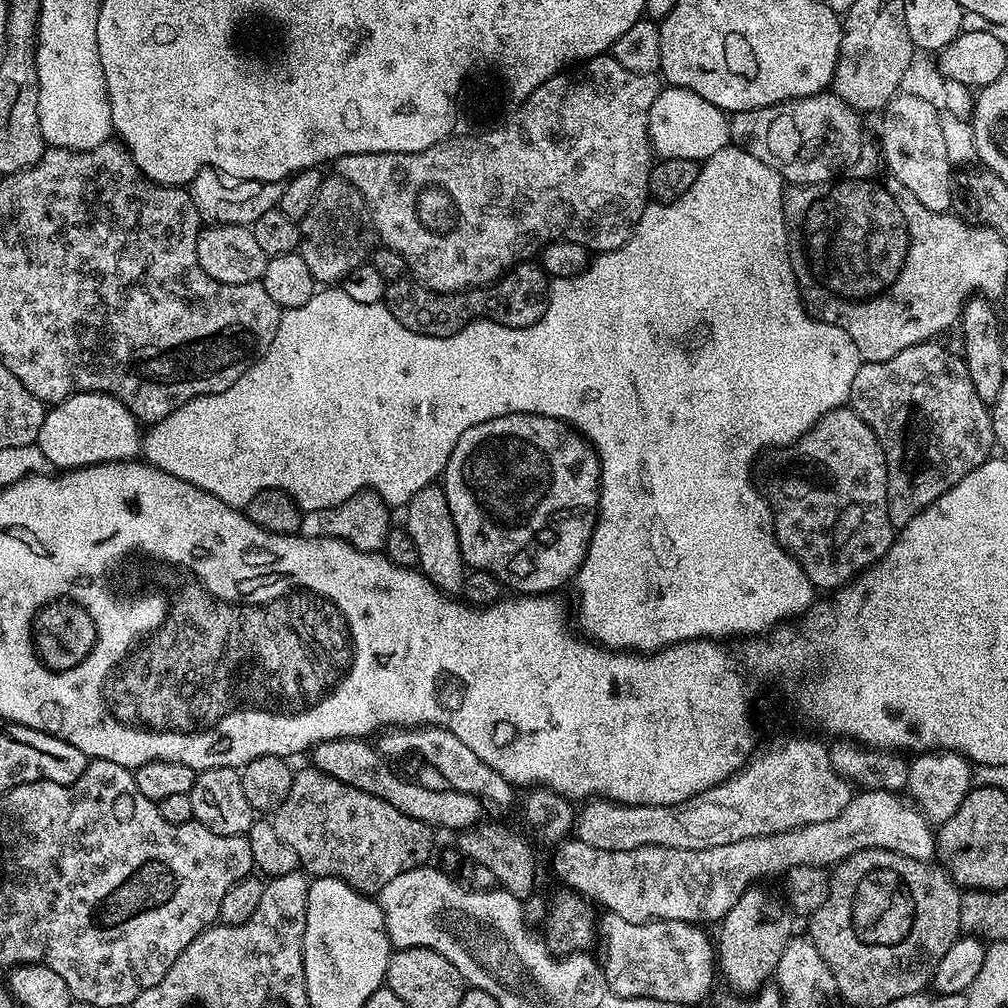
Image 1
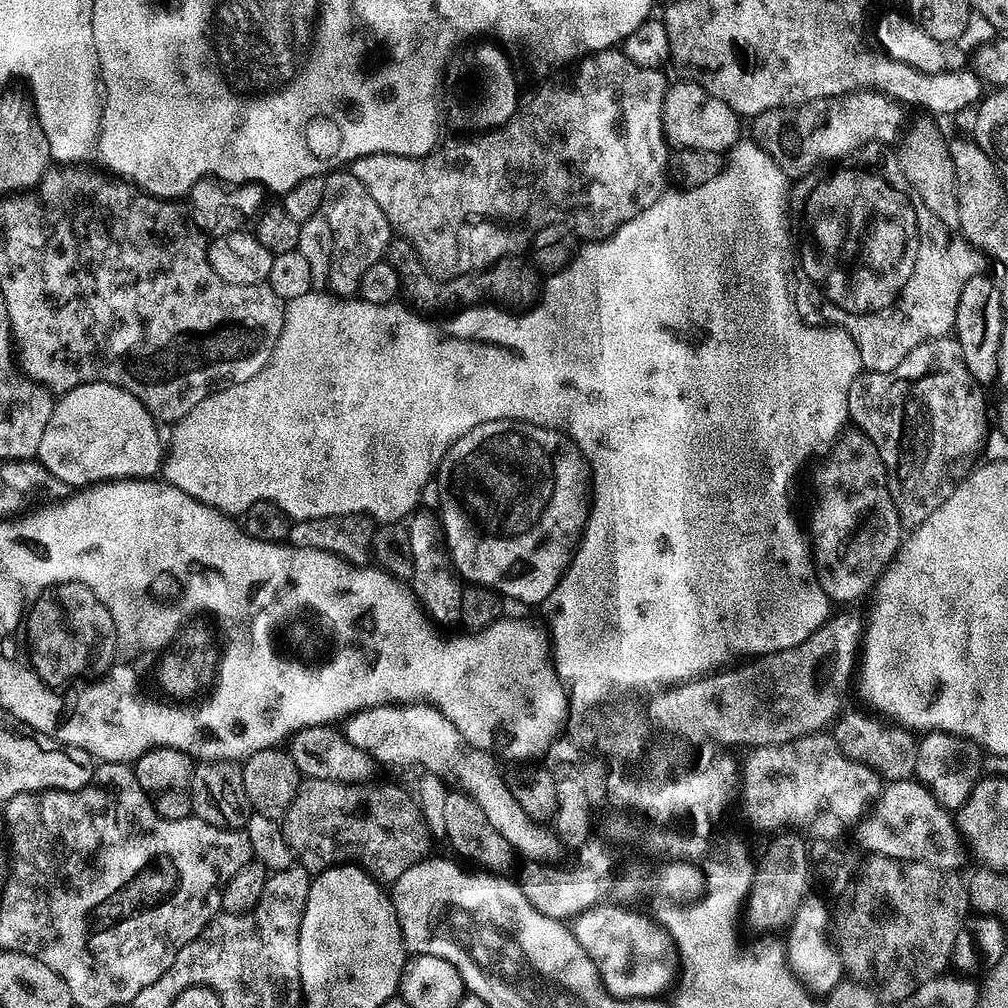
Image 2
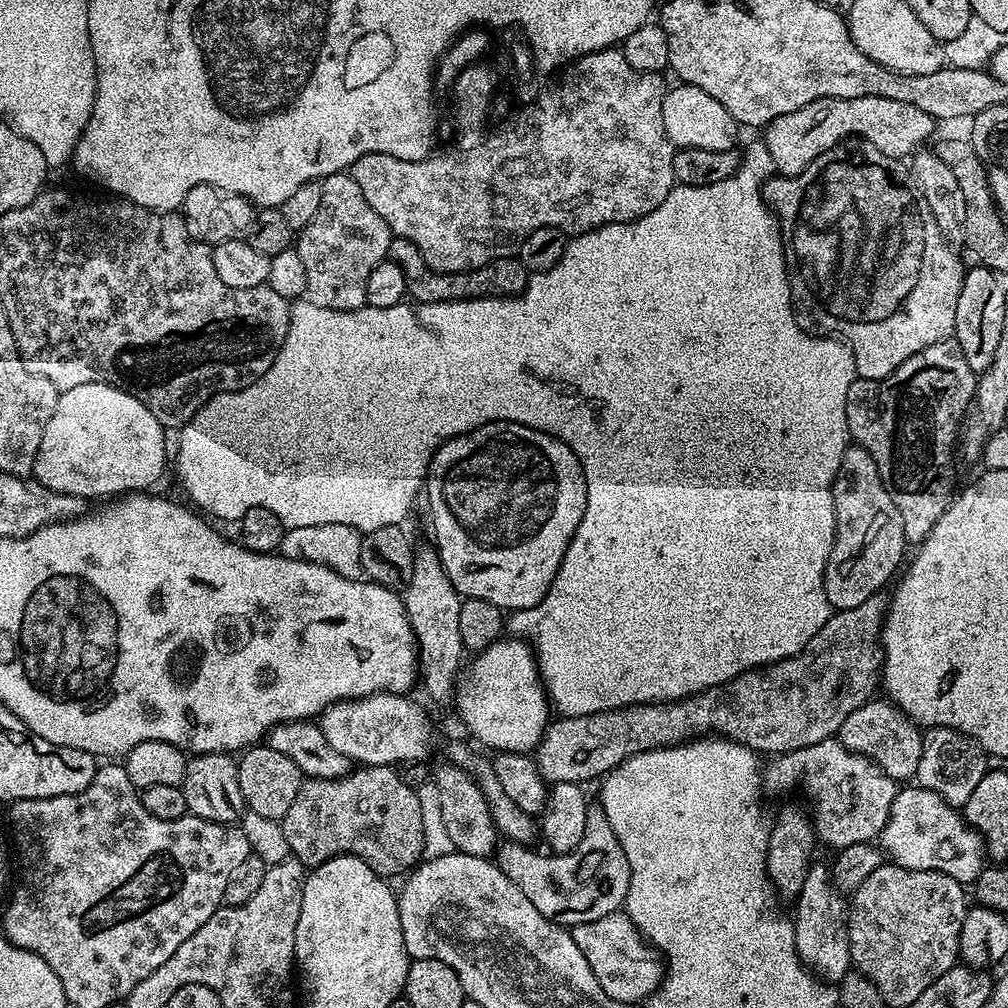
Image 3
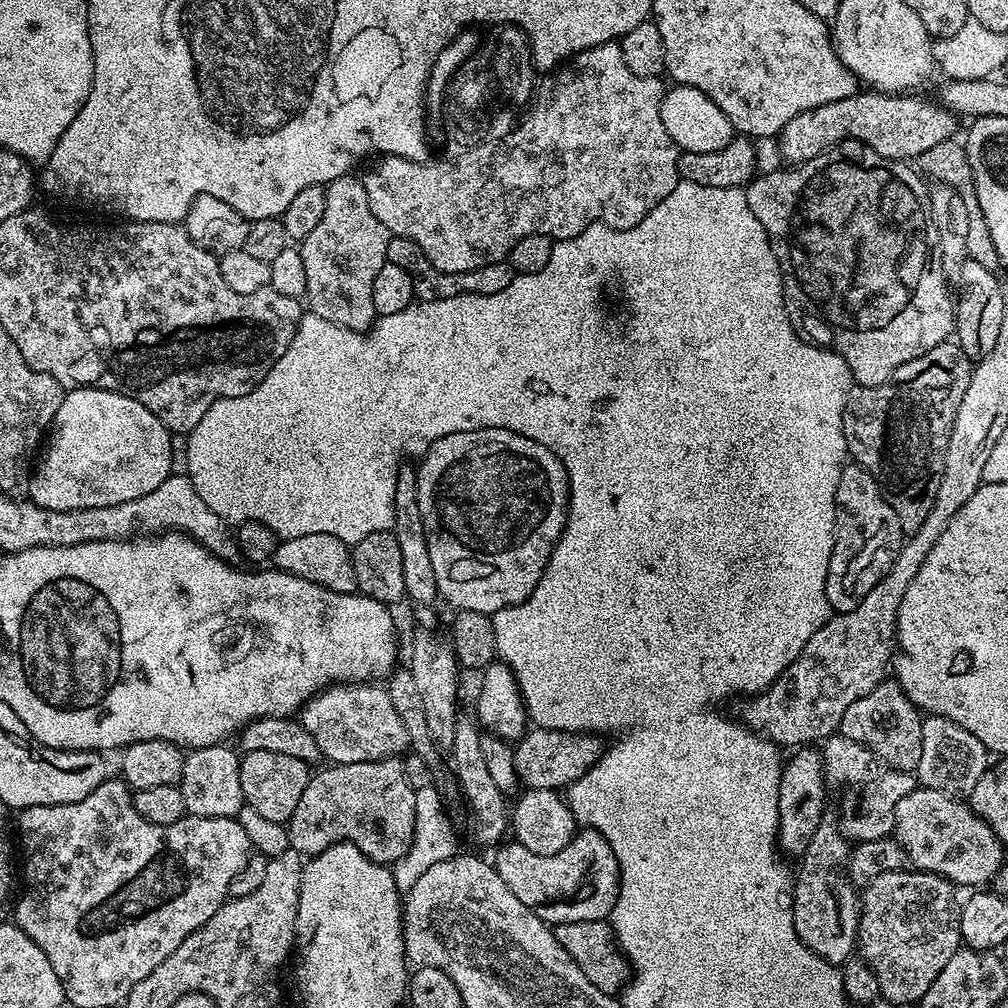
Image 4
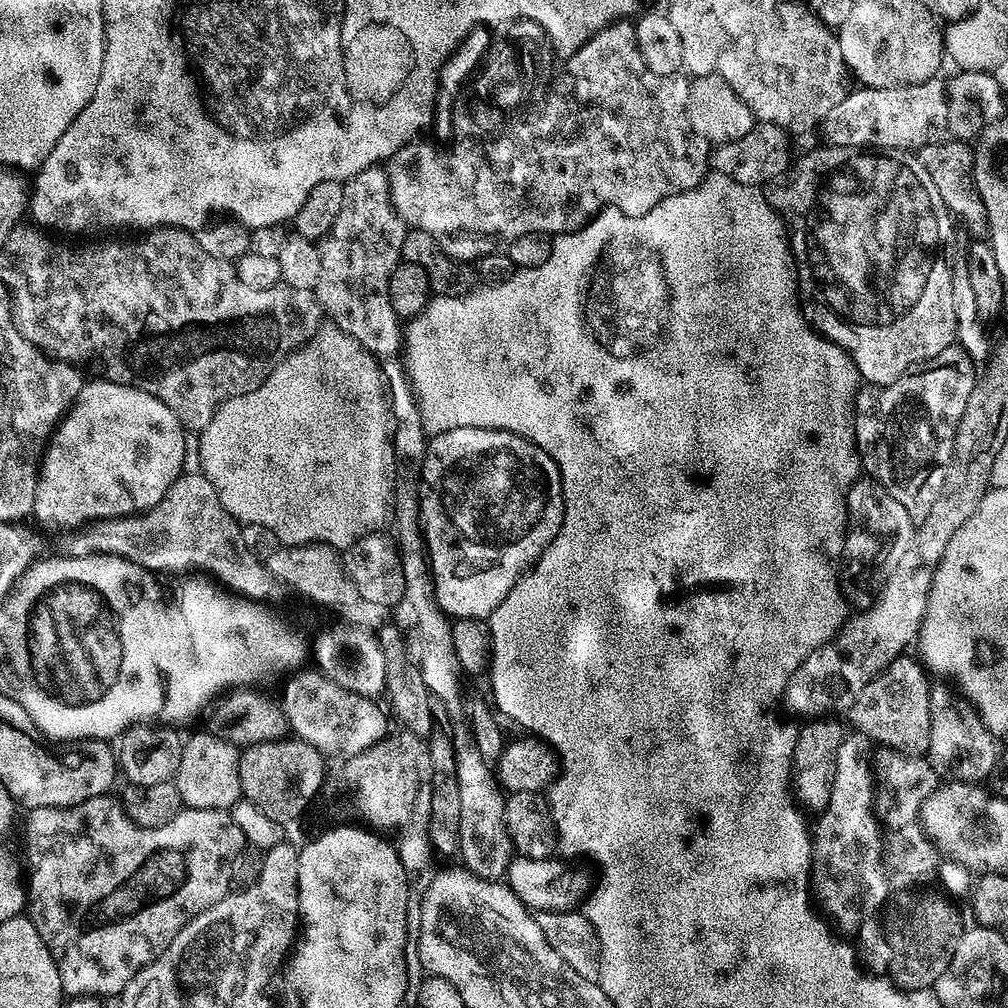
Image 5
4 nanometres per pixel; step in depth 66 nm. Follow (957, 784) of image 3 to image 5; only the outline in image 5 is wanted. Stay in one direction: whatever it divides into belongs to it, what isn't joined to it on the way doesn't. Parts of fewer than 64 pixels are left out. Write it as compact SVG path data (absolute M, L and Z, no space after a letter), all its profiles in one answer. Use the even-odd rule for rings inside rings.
M936 691L930 698L930 740L926 753L929 769L944 782L979 785L987 781L996 768L998 755L997 737L993 736L975 715L967 716L952 705L944 692ZM984 780L984 781L980 781Z

